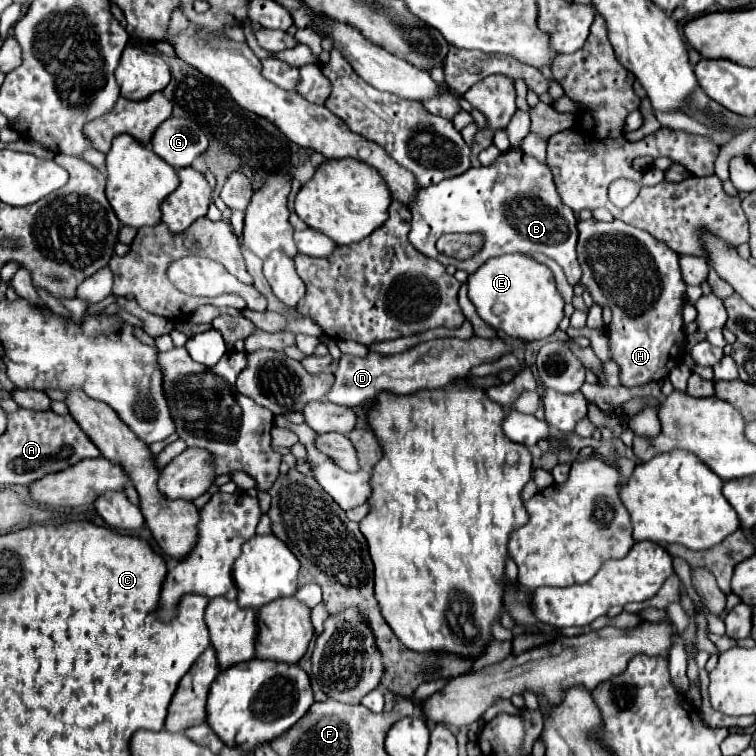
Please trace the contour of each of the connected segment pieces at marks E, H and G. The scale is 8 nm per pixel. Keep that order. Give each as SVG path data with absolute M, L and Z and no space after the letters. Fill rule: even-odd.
M504 255L498 259L486 261L476 273L472 273L468 277L468 297L474 303L478 315L490 327L500 329L510 337L524 337L526 341L550 337L558 329L558 323L564 317L564 299L562 299L560 291L556 289L552 271L546 265L530 259L528 255Z
M586 219L586 221L578 221L578 261L582 265L582 285L592 293L592 299L604 307L608 305L612 309L612 321L608 325L608 333L610 333L610 351L612 351L612 359L620 365L622 369L622 385L624 387L634 387L634 385L646 385L646 383L656 383L660 379L664 379L674 367L678 361L682 361L682 355L684 355L684 339L686 339L686 333L682 331L684 329L684 321L682 321L682 305L684 305L684 293L686 293L686 285L682 281L682 273L680 273L680 265L678 265L678 255L668 249L668 245L664 245L662 241L656 241L648 231L642 231L642 229L636 229L624 221L610 221L610 223L604 223L604 221L596 221L596 219ZM634 271L656 271L658 275L636 275Z
M170 117L152 135L152 151L174 169L188 167L208 147L204 131L188 119Z

